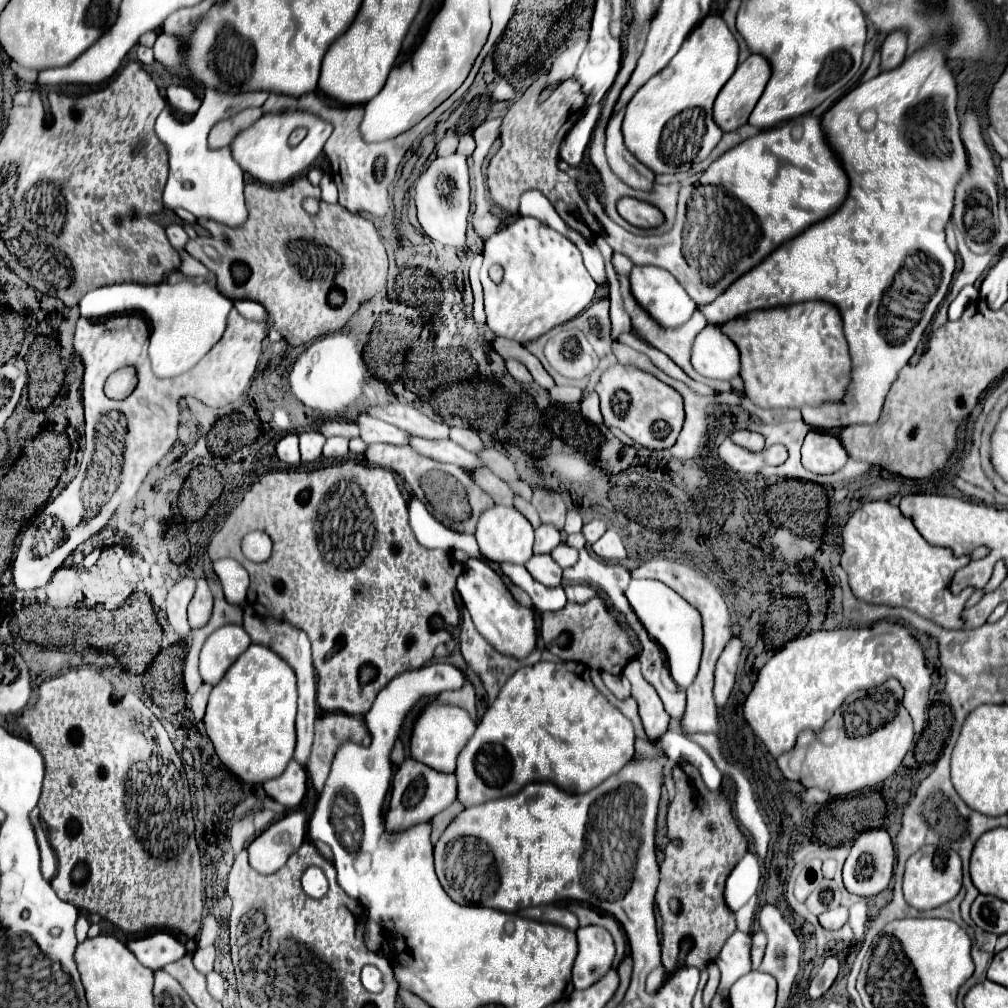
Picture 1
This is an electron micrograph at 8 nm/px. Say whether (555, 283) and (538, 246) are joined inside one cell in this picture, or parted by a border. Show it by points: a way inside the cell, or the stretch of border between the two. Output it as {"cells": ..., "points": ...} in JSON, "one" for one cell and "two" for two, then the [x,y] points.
{"cells":"one","points":[[550,265]]}

